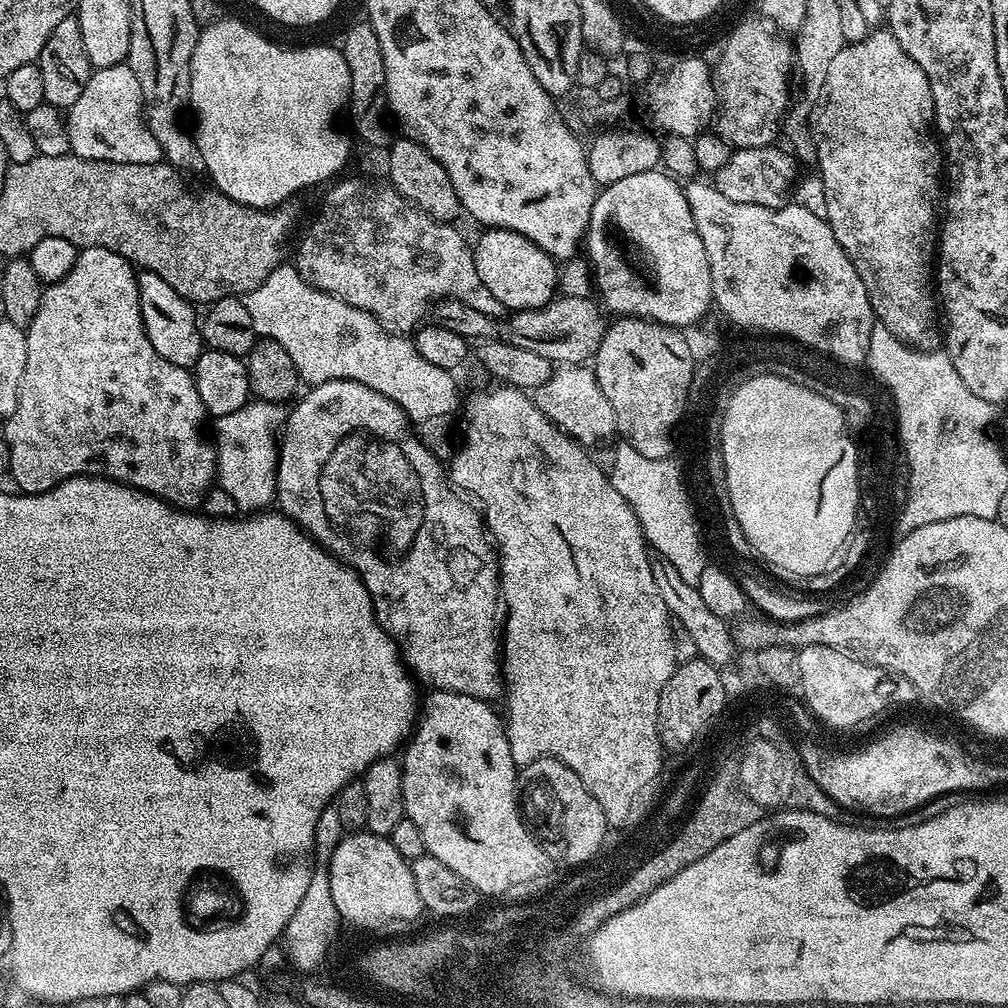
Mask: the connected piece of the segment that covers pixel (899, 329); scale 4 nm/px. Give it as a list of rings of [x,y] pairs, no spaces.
[[[887,30],[869,31],[868,36],[861,41],[853,44],[846,43],[842,50],[831,59],[830,66],[827,67],[826,78],[823,79],[822,90],[819,91],[819,97],[813,106],[812,117],[808,122],[809,130],[812,133],[813,141],[817,144],[817,162],[815,167],[818,169],[818,175],[824,193],[826,194],[826,219],[830,230],[833,231],[834,238],[842,246],[842,250],[854,264],[858,277],[862,278],[862,285],[866,288],[870,306],[872,307],[875,319],[879,327],[890,330],[894,338],[898,338],[910,348],[917,350],[932,350],[941,343],[942,332],[936,329],[936,320],[938,324],[938,300],[934,295],[934,245],[938,240],[938,204],[932,199],[937,196],[942,188],[942,148],[938,143],[934,132],[934,94],[930,94],[930,82],[926,74],[922,74],[922,66],[898,46],[898,38]]]

